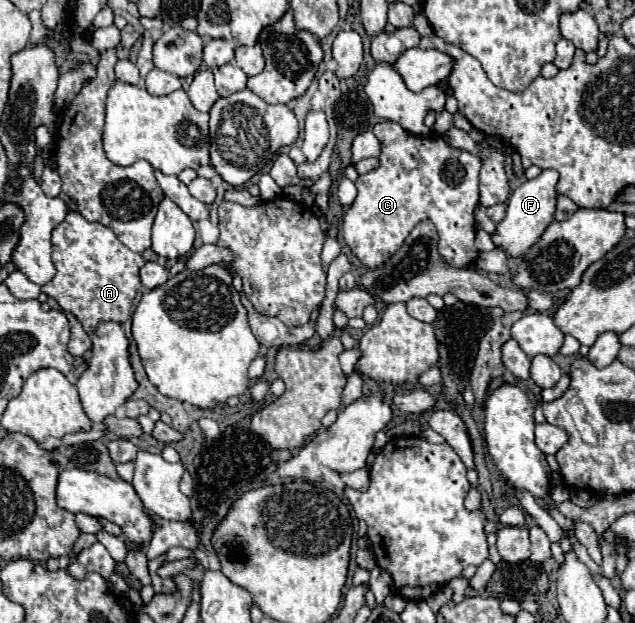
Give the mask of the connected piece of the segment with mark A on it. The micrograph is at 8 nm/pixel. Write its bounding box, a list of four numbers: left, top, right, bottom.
[42,210,144,334]

